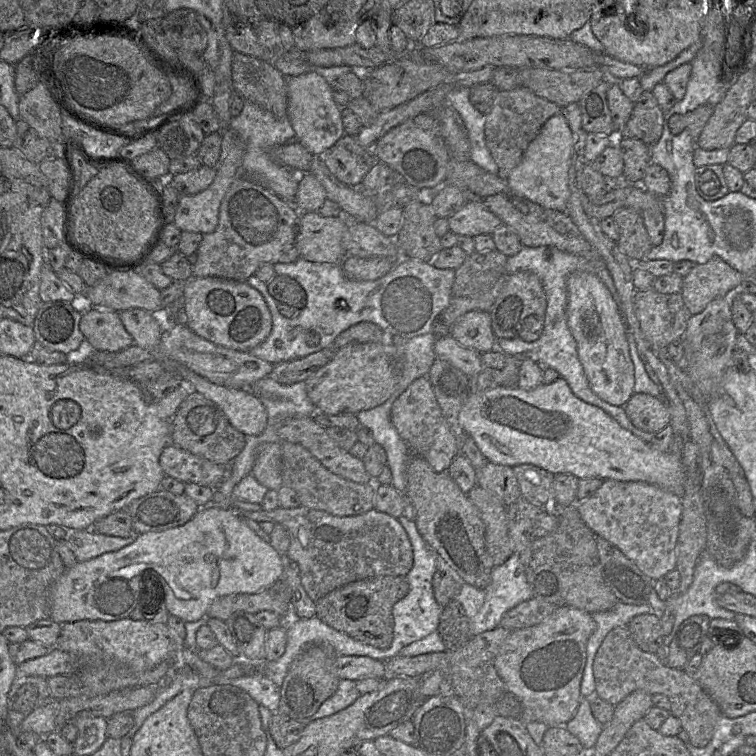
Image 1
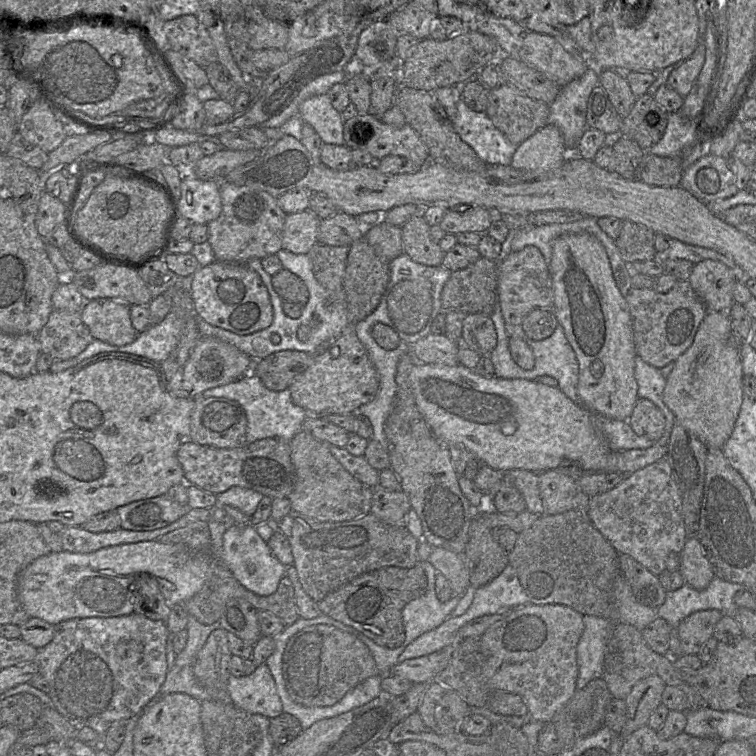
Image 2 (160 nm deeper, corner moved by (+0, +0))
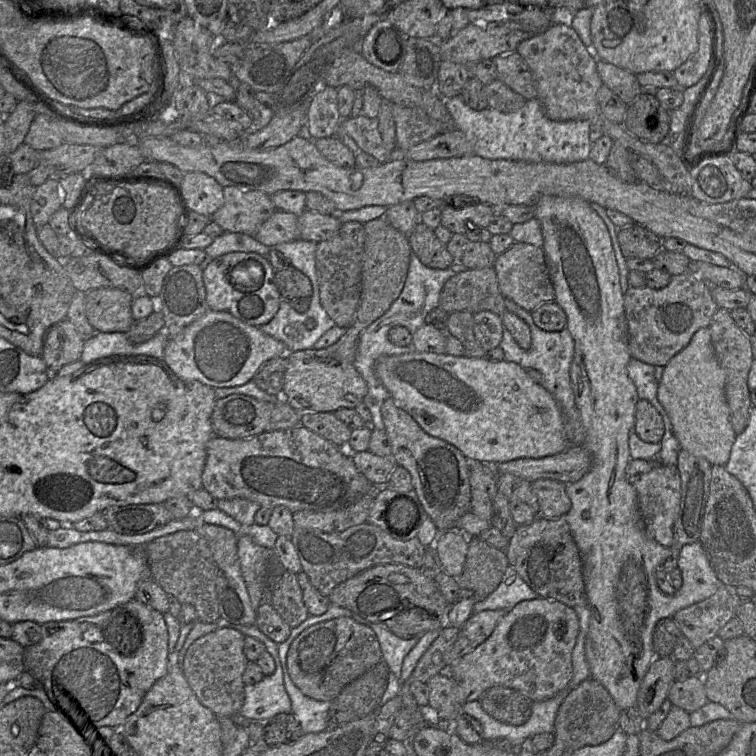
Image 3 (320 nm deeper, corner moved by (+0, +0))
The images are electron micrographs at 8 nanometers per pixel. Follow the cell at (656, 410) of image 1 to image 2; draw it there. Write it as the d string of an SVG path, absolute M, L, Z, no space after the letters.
M645 398L637 399L627 421L637 435L654 442L662 437L666 423L662 411Z

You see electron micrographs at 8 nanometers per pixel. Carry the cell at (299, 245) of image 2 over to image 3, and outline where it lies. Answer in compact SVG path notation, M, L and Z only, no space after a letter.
M276 210L254 233L253 237L265 246L294 241L298 236L298 216Z

